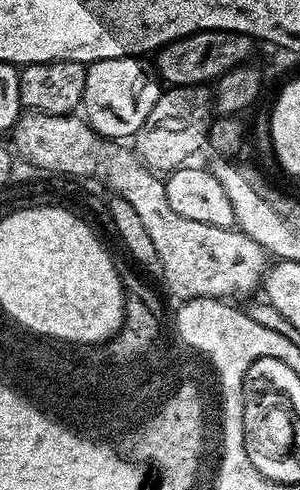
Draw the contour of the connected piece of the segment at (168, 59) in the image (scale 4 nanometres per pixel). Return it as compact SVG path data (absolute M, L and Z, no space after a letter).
M202 29L200 33L191 33L188 37L179 37L164 45L154 54L153 64L168 86L207 85L218 81L221 75L233 71L238 65L248 64L255 45L252 37L244 33L234 33L228 29Z

